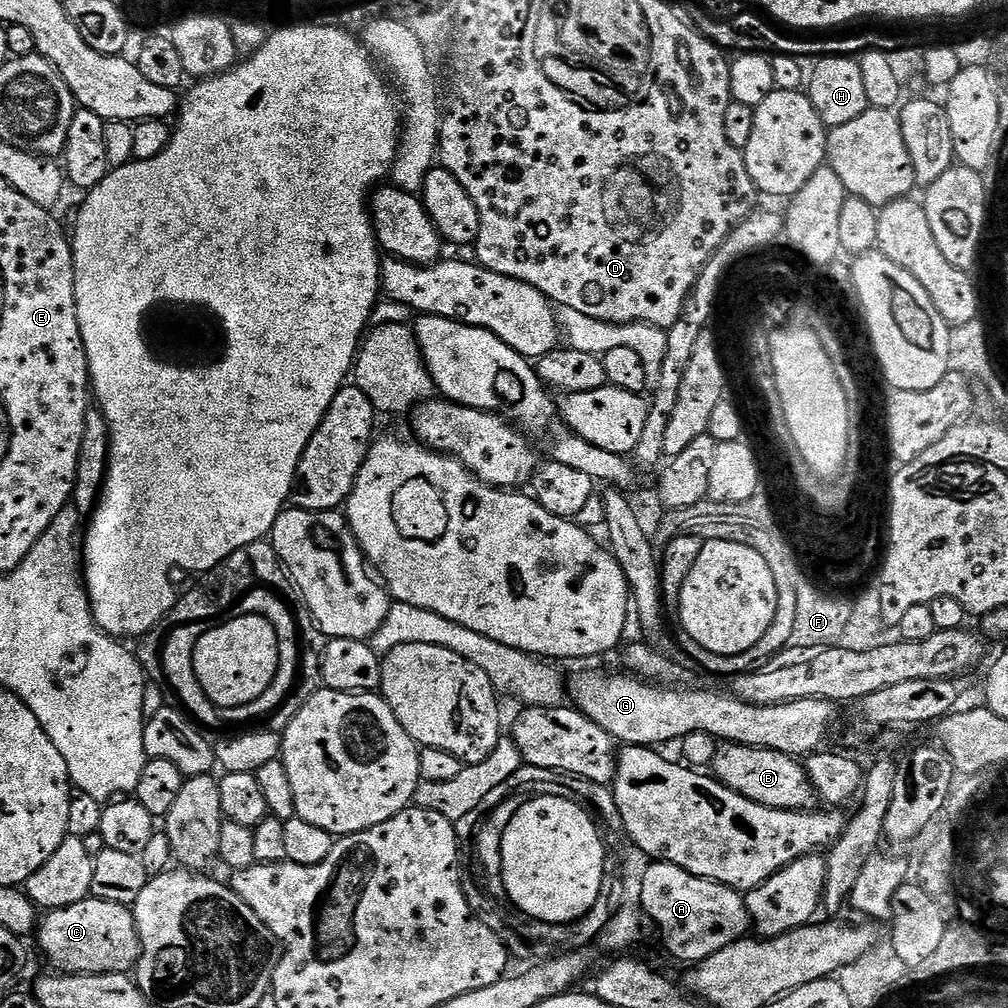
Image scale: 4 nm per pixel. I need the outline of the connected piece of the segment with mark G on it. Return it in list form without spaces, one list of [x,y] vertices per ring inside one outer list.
[[[584,672],[581,676],[571,677],[570,700],[585,716],[597,723],[602,730],[624,746],[661,746],[671,740],[683,741],[684,737],[695,732],[705,732],[717,742],[741,744],[747,748],[765,748],[781,752],[787,756],[807,758],[821,747],[824,735],[836,720],[837,705],[830,700],[795,700],[790,704],[758,706],[747,704],[737,695],[722,696],[718,692],[684,692],[669,690],[664,686],[647,683],[631,674],[607,676],[604,672]]]

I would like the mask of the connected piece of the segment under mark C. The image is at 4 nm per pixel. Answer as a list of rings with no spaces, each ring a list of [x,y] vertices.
[[[89,898],[74,906],[51,909],[45,916],[48,917],[45,920],[43,917],[38,924],[40,948],[44,951],[45,958],[56,967],[53,969],[59,970],[61,973],[71,975],[131,973],[135,969],[136,963],[140,961],[140,935],[129,905]]]

